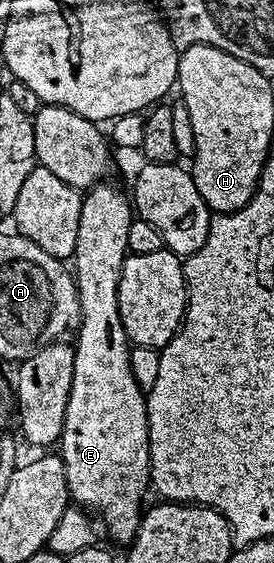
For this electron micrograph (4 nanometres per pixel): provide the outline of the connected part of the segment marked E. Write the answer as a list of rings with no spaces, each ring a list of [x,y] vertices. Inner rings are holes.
[[[99,183],[90,186],[85,190],[82,206],[80,207],[80,228],[76,231],[76,251],[72,258],[72,272],[74,274],[74,281],[78,285],[78,298],[80,299],[80,309],[82,316],[76,330],[78,341],[74,345],[74,370],[72,371],[72,391],[68,395],[68,411],[64,411],[64,427],[62,428],[62,436],[60,438],[60,456],[64,463],[64,471],[68,479],[68,491],[71,498],[82,509],[86,511],[93,511],[98,509],[98,513],[102,516],[102,525],[106,528],[106,533],[114,541],[123,541],[129,543],[134,540],[134,536],[138,534],[138,524],[142,522],[142,515],[144,512],[144,504],[142,500],[146,497],[146,489],[151,488],[150,483],[150,440],[148,439],[148,415],[146,414],[144,404],[146,402],[146,393],[136,385],[136,375],[132,375],[132,367],[130,366],[130,350],[132,348],[129,339],[126,337],[124,331],[124,323],[120,323],[120,303],[118,302],[118,288],[120,287],[120,271],[124,267],[126,258],[130,253],[128,247],[128,227],[132,227],[134,218],[136,216],[132,201],[129,196],[126,197],[114,185],[105,185],[106,183]]]

